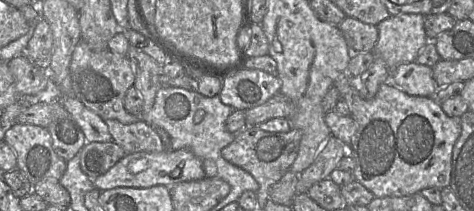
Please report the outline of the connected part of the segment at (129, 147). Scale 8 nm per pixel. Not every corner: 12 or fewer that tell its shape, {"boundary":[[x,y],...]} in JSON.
{"boundary":[[104,120],[113,141],[126,154],[162,152],[155,128]]}

